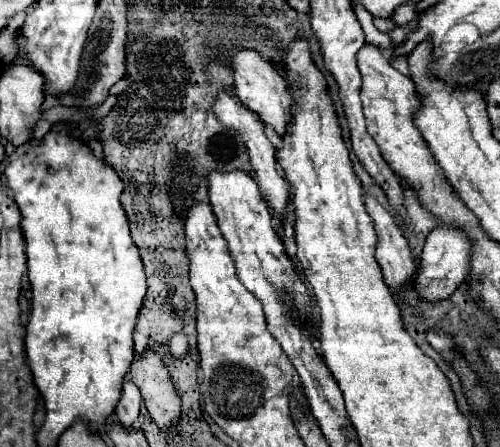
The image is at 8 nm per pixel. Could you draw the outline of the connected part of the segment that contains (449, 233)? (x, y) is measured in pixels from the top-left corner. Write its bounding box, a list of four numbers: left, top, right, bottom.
[413,228,471,302]

